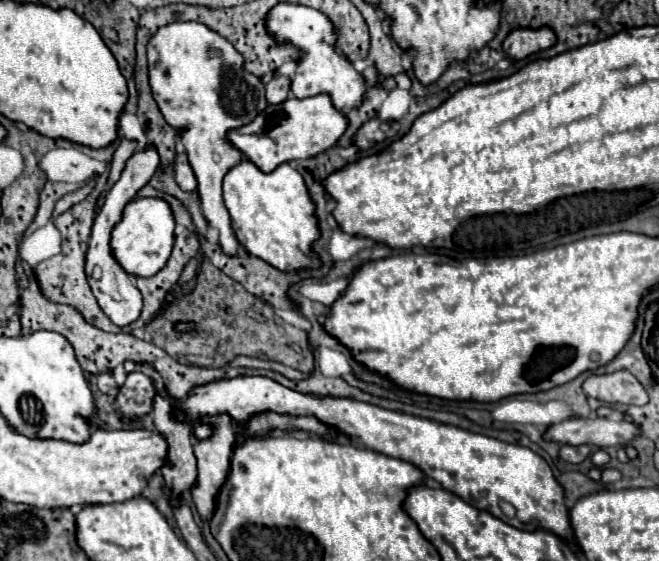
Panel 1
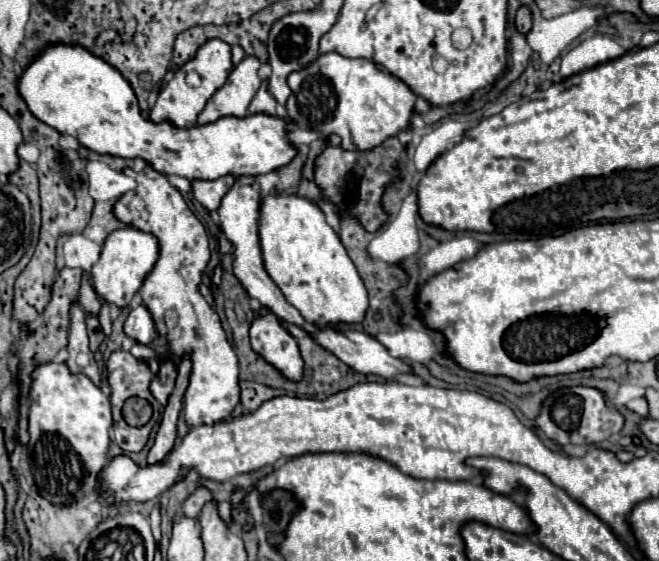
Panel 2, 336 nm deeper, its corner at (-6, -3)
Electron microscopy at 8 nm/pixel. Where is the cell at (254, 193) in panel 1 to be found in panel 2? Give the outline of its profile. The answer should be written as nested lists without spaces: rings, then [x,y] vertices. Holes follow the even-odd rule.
[[[264,194],[260,196],[258,234],[266,272],[304,320],[312,324],[362,322],[368,310],[364,282],[318,204],[298,194]]]

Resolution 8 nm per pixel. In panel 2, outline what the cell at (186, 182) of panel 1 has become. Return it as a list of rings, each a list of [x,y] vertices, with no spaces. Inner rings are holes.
[[[222,176],[216,180],[192,180],[192,192],[194,198],[206,210],[216,210],[220,206],[222,196],[230,190],[232,184],[234,184],[234,176]]]

